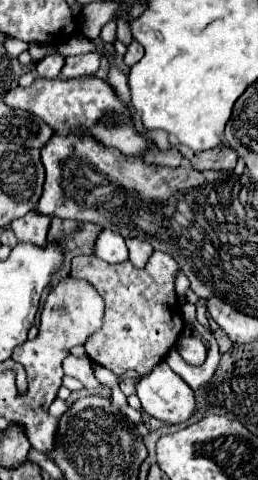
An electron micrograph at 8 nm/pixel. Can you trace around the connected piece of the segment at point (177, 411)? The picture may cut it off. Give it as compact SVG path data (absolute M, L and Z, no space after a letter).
M165 361L139 381L137 397L147 415L167 423L185 423L197 411L193 389Z

